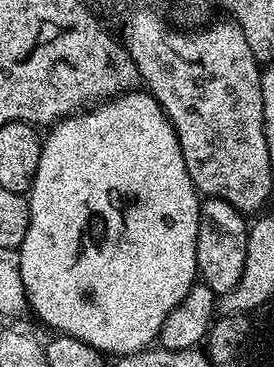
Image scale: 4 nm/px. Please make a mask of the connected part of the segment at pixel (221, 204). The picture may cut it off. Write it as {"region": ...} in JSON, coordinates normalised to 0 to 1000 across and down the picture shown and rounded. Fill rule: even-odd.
{"region":[[[748,540],[730,556],[730,621],[715,659],[715,736],[737,768],[814,809],[869,777],[898,722],[898,657],[909,599],[854,559],[821,542]]]}

